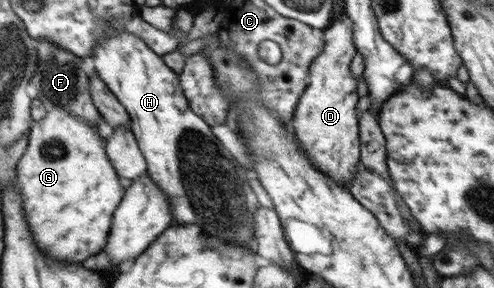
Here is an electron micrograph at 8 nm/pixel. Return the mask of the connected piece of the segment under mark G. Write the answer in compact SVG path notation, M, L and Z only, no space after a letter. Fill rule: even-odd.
M48 104L43 119L34 121L28 146L16 167L16 186L24 196L24 210L32 236L37 238L44 256L66 262L83 262L105 248L111 232L116 208L120 207L126 189L107 152L107 140L101 138L97 126L88 124L68 112L63 105Z

